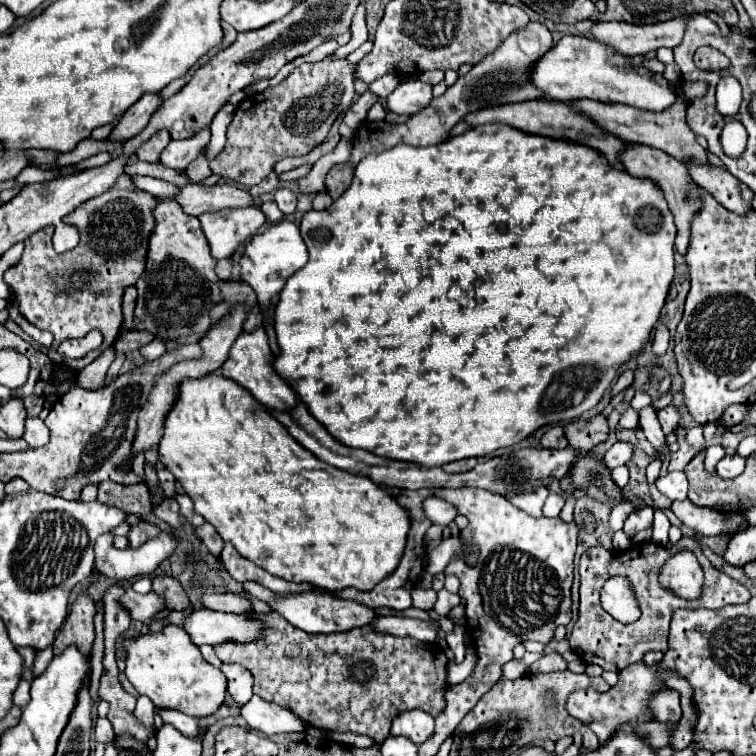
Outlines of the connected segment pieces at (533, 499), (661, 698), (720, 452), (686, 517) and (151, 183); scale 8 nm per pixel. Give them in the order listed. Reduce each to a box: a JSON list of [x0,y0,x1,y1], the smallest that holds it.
[[510,487,548,517],[650,689,682,723],[706,445,724,473],[670,499,750,535],[132,175,178,197]]

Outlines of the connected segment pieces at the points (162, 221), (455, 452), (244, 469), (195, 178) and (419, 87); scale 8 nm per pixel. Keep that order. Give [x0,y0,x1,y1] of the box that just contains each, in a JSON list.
[[136,201,254,351],[272,125,676,467],[160,375,410,593],[186,147,212,183],[386,79,432,115]]

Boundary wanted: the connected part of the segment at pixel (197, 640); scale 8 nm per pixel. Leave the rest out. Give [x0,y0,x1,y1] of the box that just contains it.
[180,609,264,647]

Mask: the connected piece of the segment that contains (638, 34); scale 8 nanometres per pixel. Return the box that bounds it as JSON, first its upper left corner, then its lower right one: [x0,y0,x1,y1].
[592,19,686,55]

